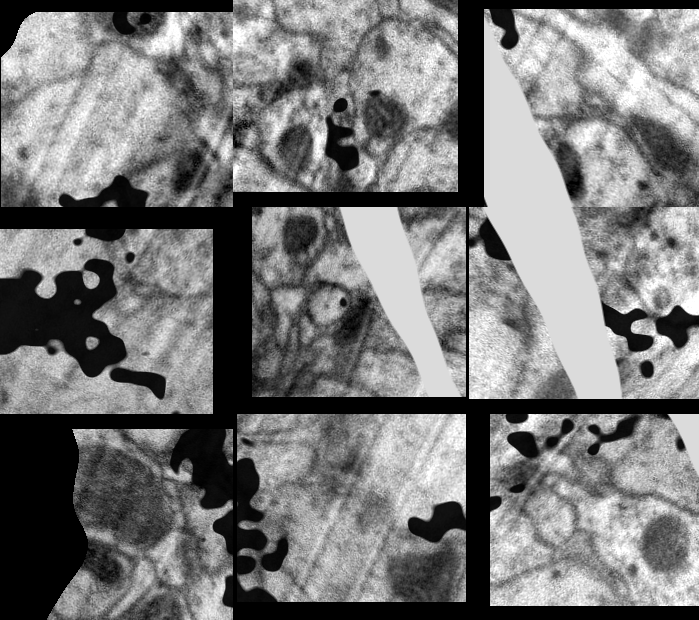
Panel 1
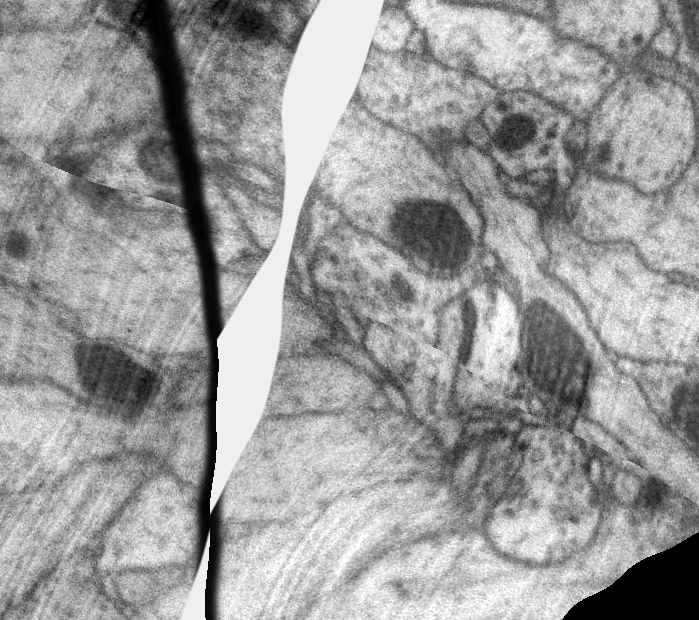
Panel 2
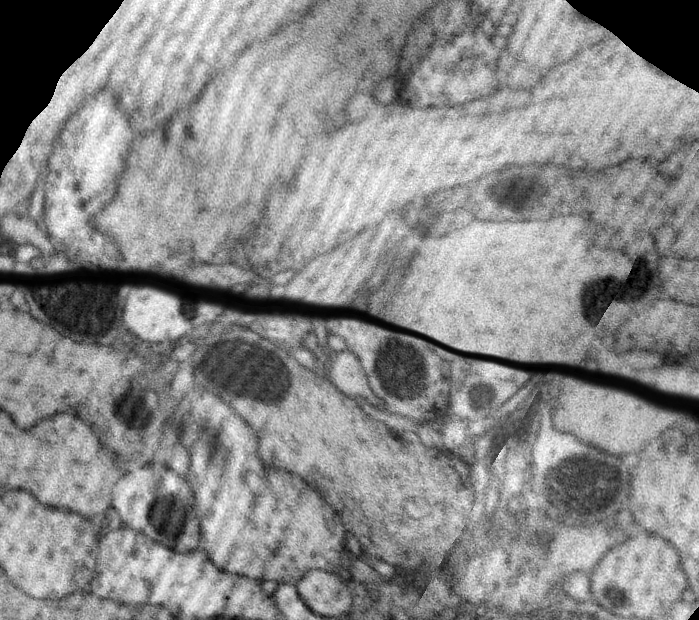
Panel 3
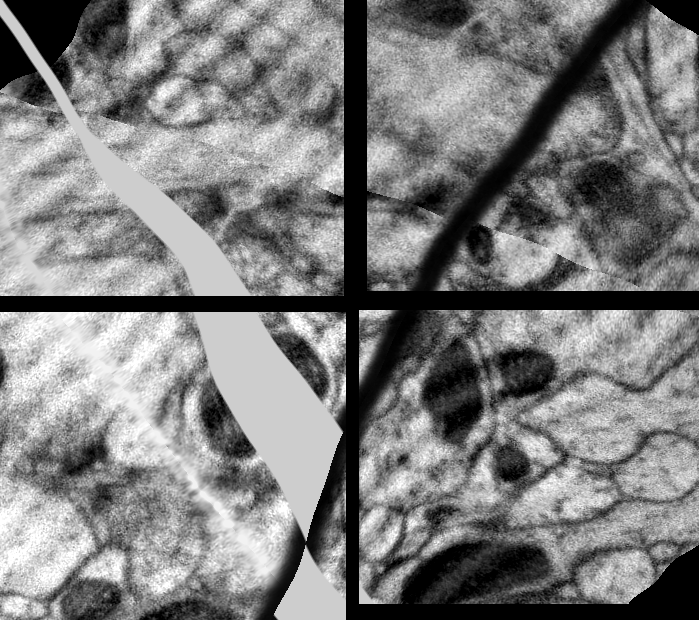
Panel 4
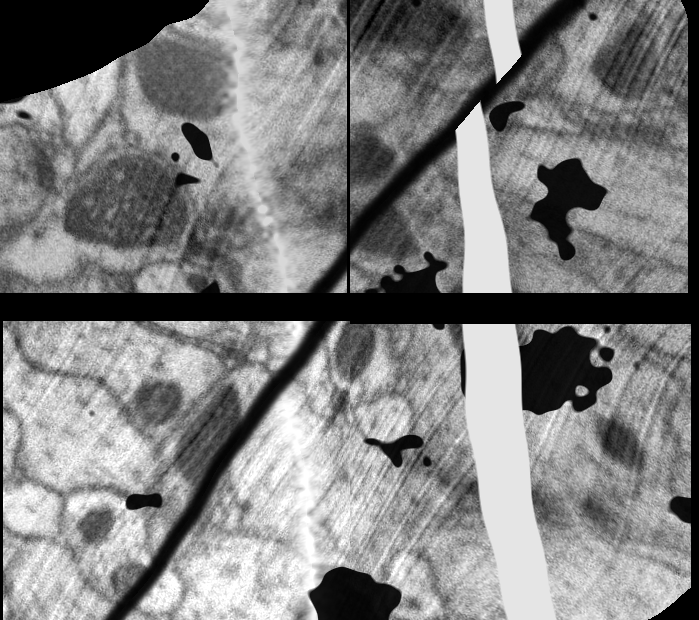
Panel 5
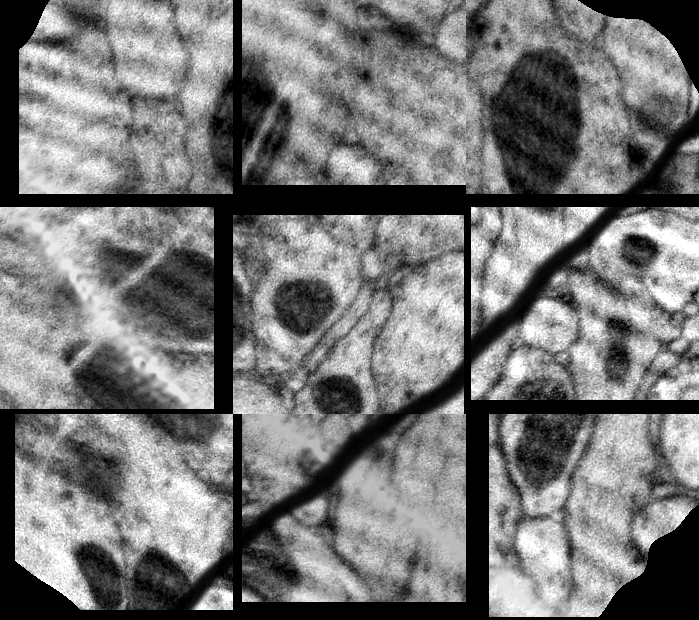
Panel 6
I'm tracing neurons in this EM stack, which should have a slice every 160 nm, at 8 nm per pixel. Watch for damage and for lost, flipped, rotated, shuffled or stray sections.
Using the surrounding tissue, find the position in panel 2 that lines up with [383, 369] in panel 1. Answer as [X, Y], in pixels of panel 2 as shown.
[408, 111]

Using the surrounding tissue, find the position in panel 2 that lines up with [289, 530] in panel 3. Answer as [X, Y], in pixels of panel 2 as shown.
[406, 91]

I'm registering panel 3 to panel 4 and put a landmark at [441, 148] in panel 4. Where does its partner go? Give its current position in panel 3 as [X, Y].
[279, 206]

